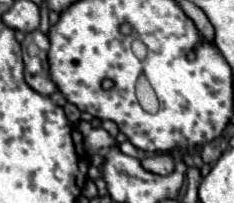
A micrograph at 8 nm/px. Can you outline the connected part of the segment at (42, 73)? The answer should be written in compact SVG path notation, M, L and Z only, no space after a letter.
M32 31L24 37L22 41L22 57L26 65L26 83L42 93L42 95L52 95L58 87L50 79L50 69L48 69L48 49L50 41L42 31Z

